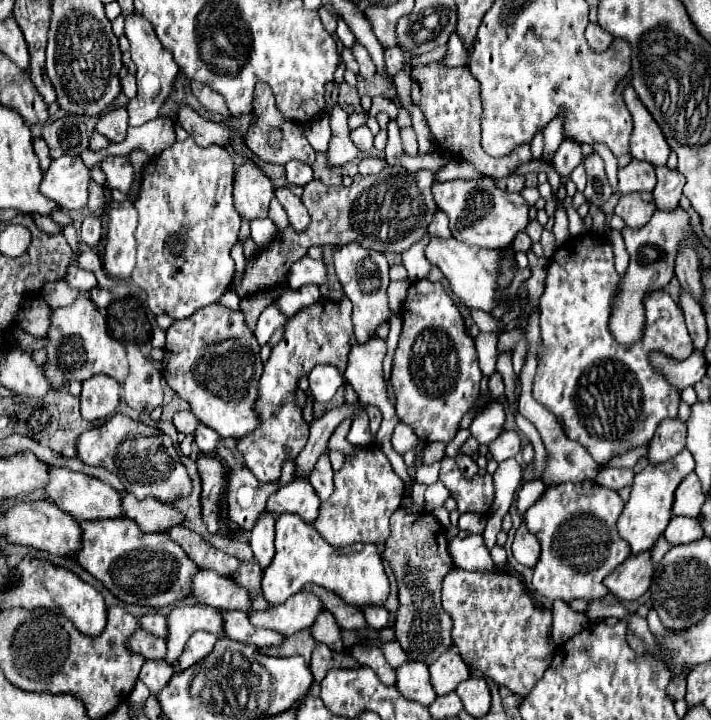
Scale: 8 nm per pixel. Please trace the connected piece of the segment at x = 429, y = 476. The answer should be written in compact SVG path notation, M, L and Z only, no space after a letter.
M435 461L433 465L421 465L417 469L417 483L423 483L423 485L431 485L437 481L439 477L439 461Z

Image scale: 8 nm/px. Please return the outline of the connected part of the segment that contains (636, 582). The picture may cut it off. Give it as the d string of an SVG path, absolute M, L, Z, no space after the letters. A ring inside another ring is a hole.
M639 553L627 557L627 561L619 565L619 569L615 569L603 579L603 585L619 601L635 601L649 589L651 575L653 575L651 555Z

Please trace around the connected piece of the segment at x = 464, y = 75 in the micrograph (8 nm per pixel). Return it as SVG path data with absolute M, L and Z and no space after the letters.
M435 61L431 65L421 65L421 67L413 67L411 69L411 101L415 105L421 107L431 131L433 131L433 137L435 141L439 143L439 151L449 151L453 153L455 157L461 157L469 163L473 163L479 171L483 171L487 177L507 177L513 173L513 169L519 165L519 163L527 163L531 161L531 147L527 149L515 149L515 153L511 153L511 157L501 157L501 159L495 159L491 155L487 155L481 147L481 101L479 101L479 83L475 81L475 77L471 77L469 69L467 67L455 67L455 69L447 69L443 63Z

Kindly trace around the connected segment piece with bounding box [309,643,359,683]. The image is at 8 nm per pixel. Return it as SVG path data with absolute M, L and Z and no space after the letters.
M323 643L315 645L309 663L311 663L311 671L315 673L317 683L321 683L325 679L327 671L333 669L333 667L349 667L349 669L359 667L359 663L349 653L335 653Z

